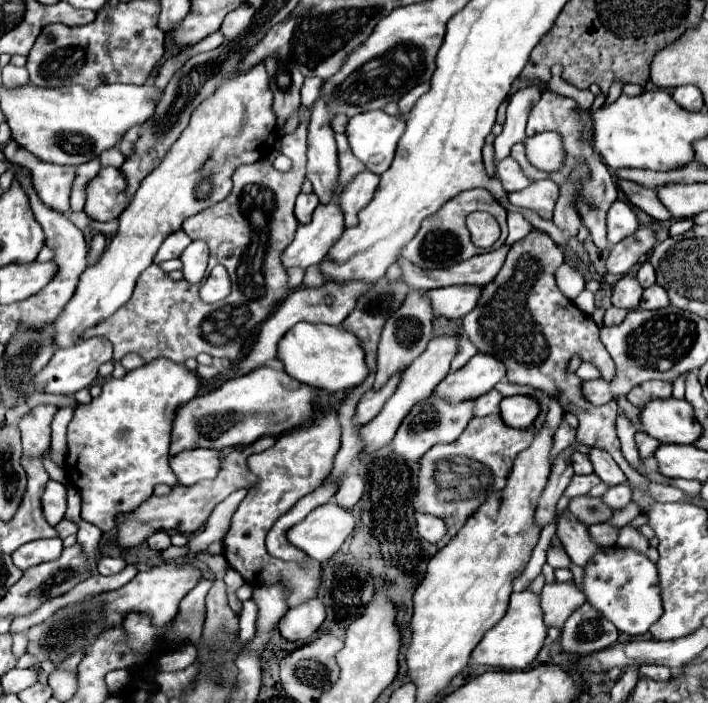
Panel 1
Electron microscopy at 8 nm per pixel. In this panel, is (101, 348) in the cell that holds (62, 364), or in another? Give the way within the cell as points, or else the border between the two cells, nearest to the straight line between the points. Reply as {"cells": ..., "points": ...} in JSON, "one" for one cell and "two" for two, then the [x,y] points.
{"cells":"one","points":[[75,354]]}

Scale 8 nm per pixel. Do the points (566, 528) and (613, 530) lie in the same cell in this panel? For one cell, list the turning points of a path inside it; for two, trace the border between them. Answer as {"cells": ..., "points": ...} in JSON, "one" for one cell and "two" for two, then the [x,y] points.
{"cells":"two","points":[[588,528],[588,532],[591,534],[591,537],[597,543],[603,544],[604,546],[608,546]]}

